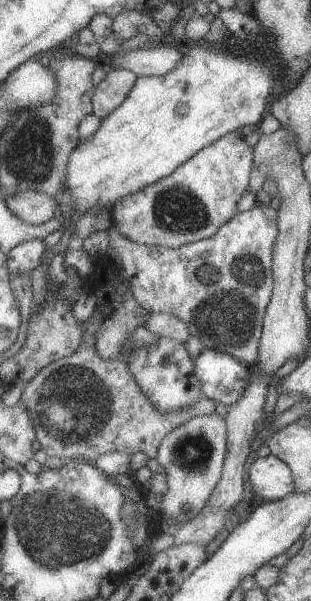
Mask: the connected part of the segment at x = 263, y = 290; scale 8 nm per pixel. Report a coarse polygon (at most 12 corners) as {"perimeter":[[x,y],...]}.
{"perimeter":[[276,210],[147,246],[108,229],[148,313],[252,367],[272,293]]}

